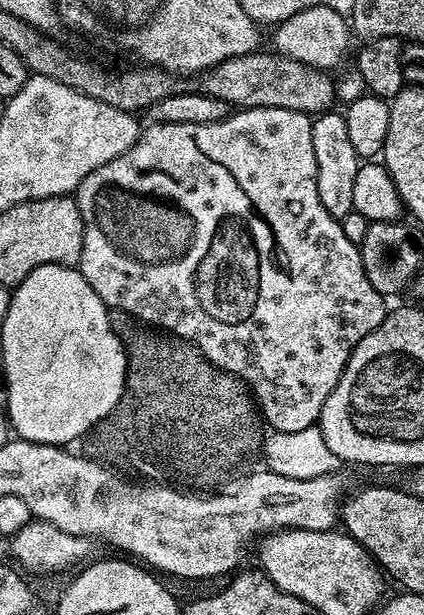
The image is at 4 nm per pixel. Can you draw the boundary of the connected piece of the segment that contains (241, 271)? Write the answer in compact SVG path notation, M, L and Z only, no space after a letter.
M248 107L228 114L226 119L205 125L177 125L176 123L151 123L144 126L139 139L121 157L101 165L85 181L81 181L73 198L79 204L83 222L83 248L78 271L85 281L101 297L108 308L124 311L136 319L172 335L180 335L199 348L210 363L216 363L236 380L247 384L259 398L258 410L272 432L297 433L316 426L319 414L341 373L353 353L353 349L386 317L388 308L383 307L384 296L369 285L365 277L365 265L361 261L359 247L345 237L342 222L334 219L321 205L317 193L317 157L313 157L312 116L293 109L272 107Z

